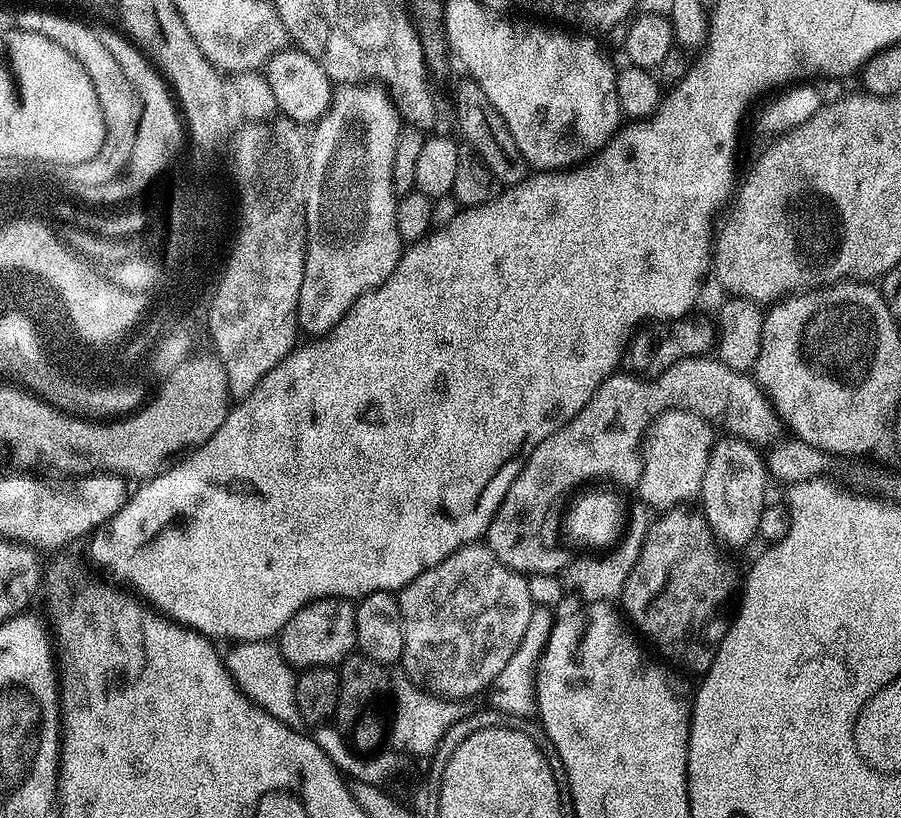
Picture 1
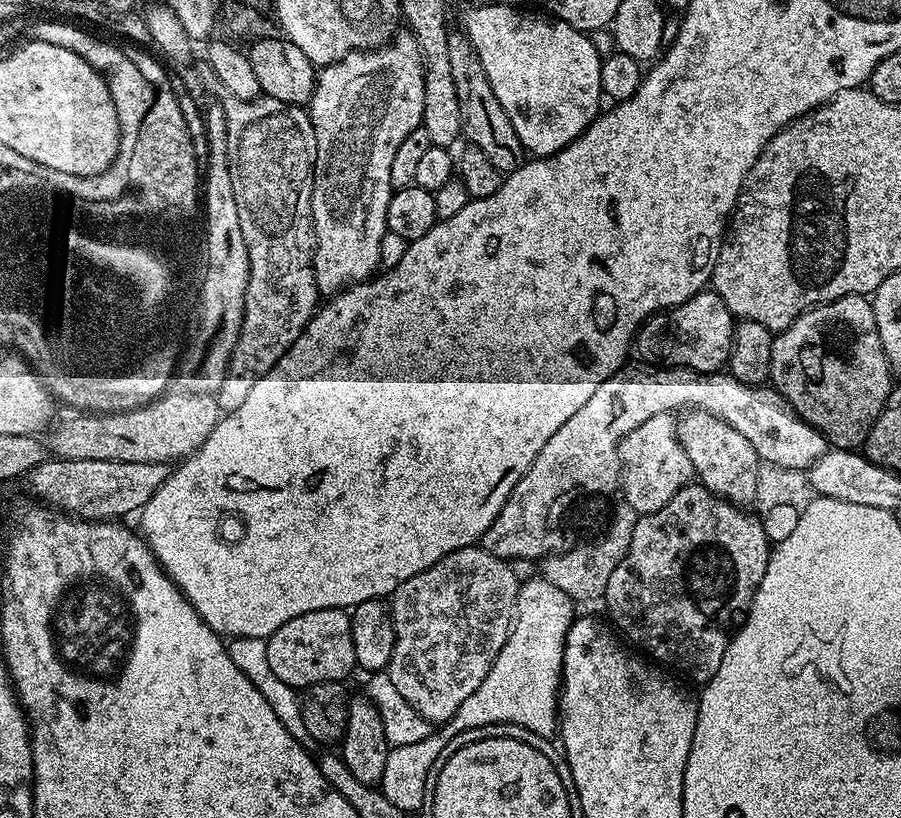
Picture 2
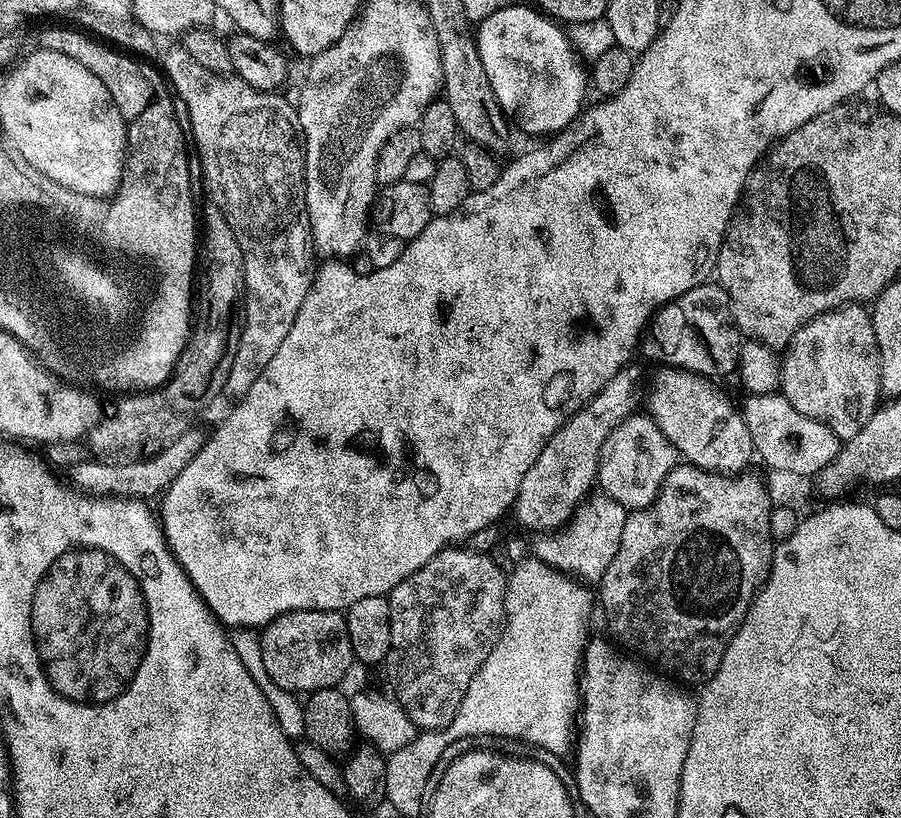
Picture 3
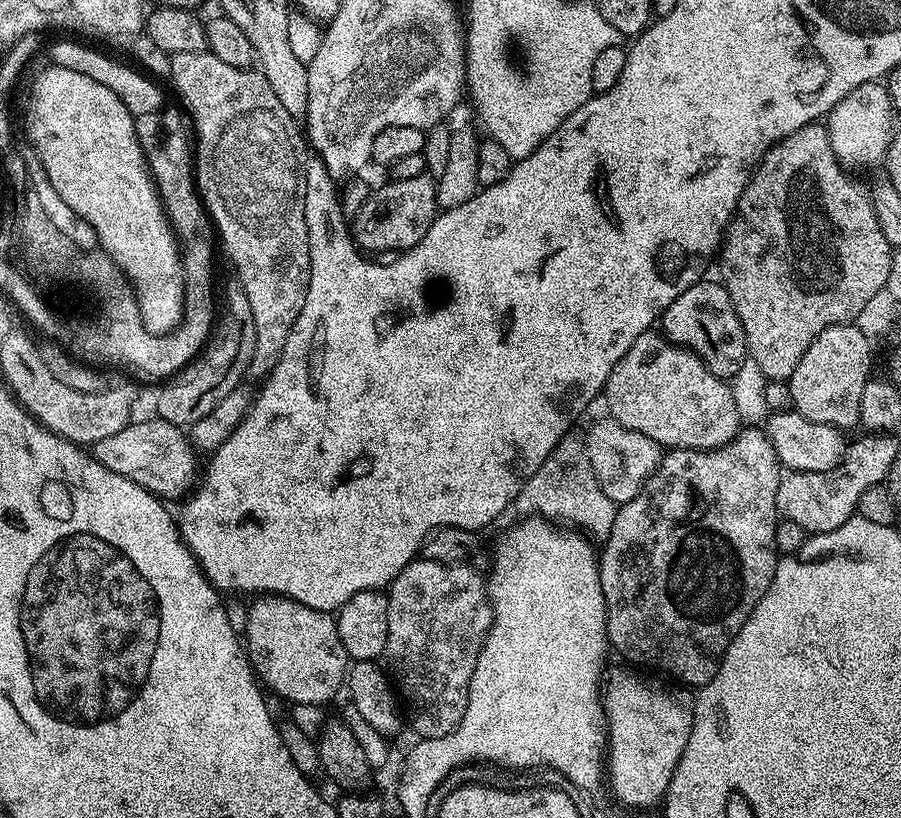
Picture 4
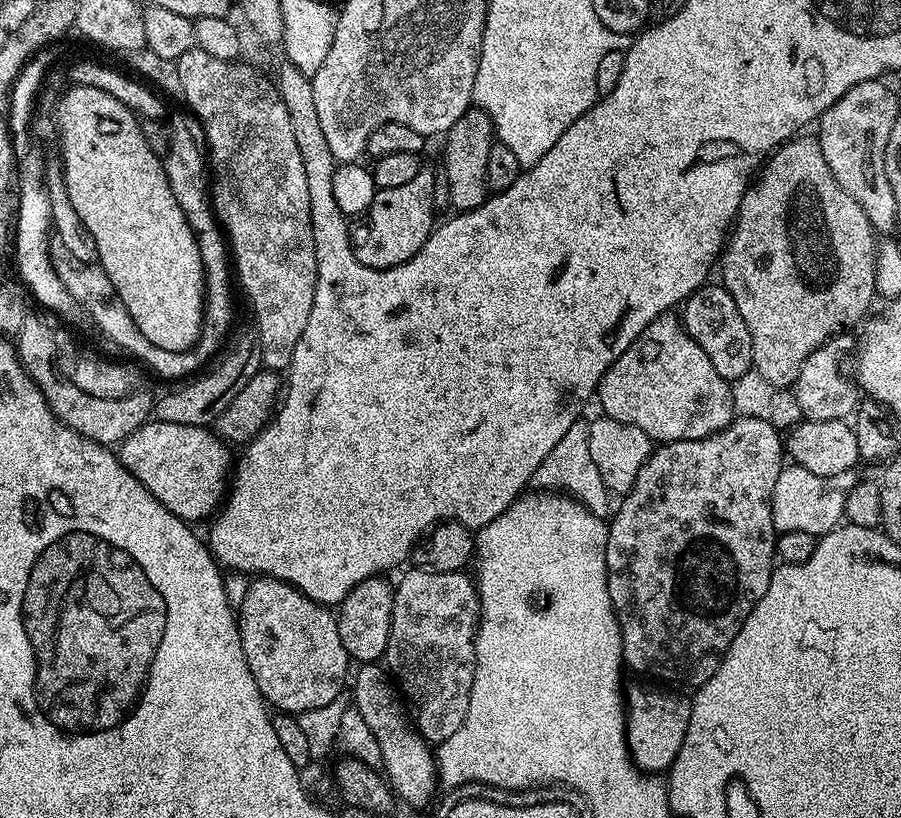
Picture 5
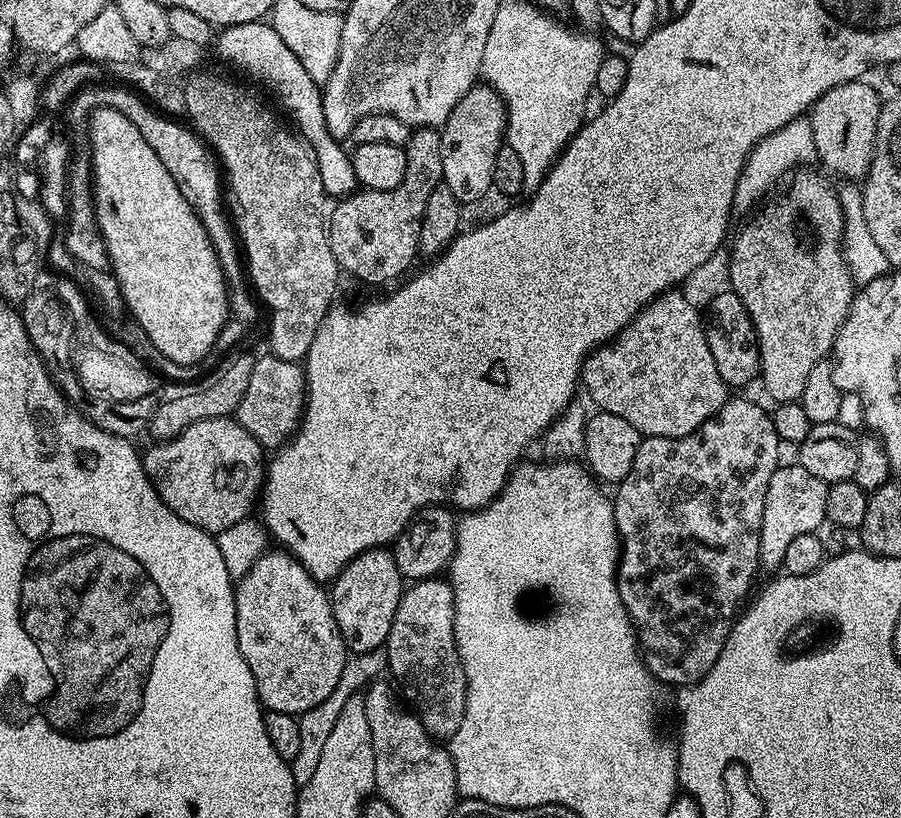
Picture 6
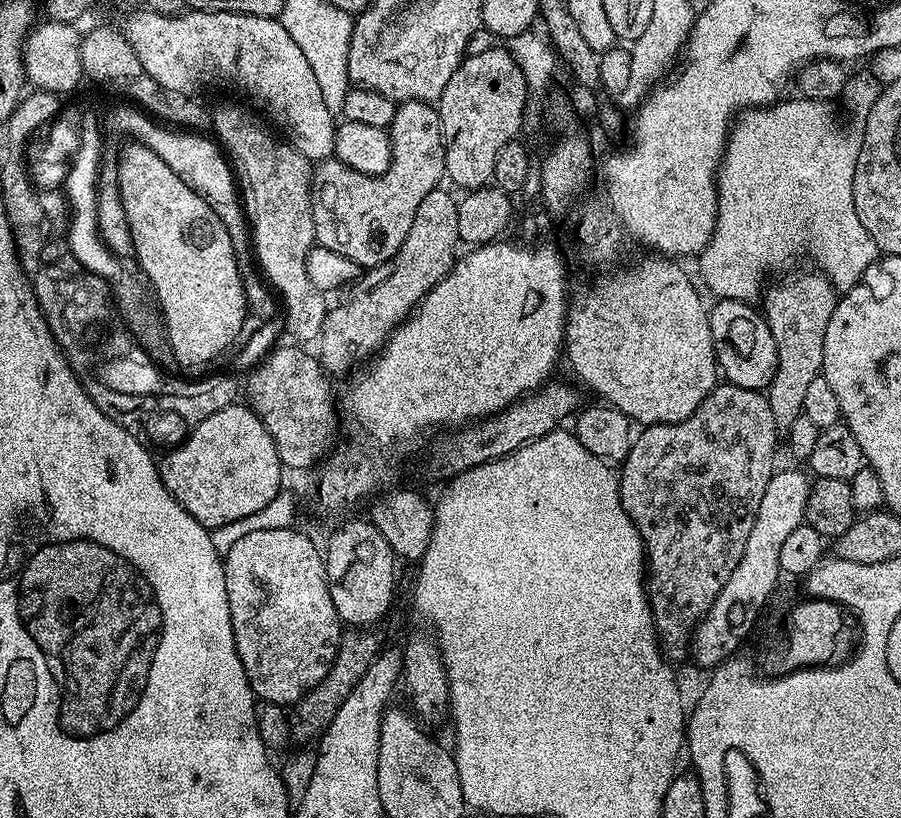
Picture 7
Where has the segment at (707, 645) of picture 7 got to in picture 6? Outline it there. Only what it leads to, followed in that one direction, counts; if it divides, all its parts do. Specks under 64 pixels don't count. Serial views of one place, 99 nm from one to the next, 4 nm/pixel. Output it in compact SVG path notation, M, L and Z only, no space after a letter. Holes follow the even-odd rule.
M799 462L781 463L776 473L770 478L770 486L766 490L766 506L762 510L762 530L760 531L760 567L779 569L786 558L786 546L799 538L801 534L810 534L820 530L823 524L829 519L827 510L827 496L829 485L824 483L822 478L814 478L810 470L806 470Z

